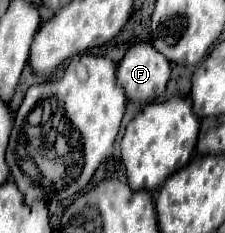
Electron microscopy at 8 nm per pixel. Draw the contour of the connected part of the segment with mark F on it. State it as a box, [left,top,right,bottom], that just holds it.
[117,43,169,105]

